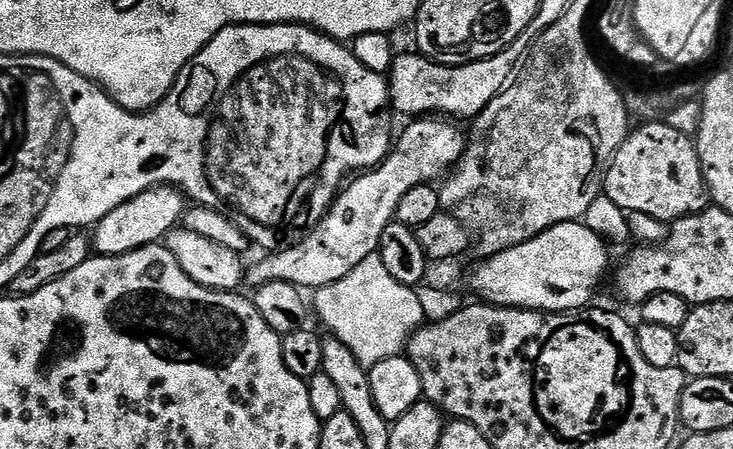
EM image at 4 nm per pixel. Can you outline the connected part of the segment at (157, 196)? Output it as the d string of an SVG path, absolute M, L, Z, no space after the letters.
M157 186L122 202L110 214L106 214L94 225L90 239L92 247L102 256L121 256L151 244L161 243L168 233L183 221L186 197L175 186Z

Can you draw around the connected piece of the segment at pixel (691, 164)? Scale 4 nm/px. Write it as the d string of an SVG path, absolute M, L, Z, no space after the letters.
M667 122L641 123L637 128L640 128L637 132L636 129L629 131L622 146L610 157L608 173L604 176L603 195L608 196L612 202L618 202L618 206L622 206L624 212L637 212L640 216L649 216L652 220L665 222L693 216L709 207L708 187L704 184L700 156L696 152L693 137L674 130Z

